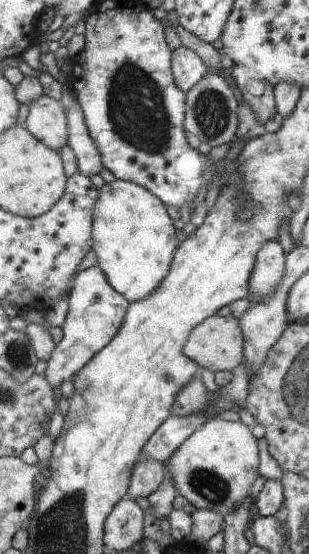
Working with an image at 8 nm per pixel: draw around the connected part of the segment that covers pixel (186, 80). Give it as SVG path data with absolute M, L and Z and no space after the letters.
M184 44L173 52L173 70L179 88L186 93L195 88L209 72L206 62Z

